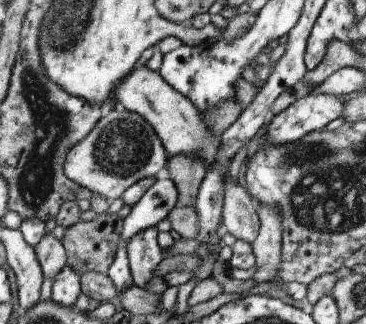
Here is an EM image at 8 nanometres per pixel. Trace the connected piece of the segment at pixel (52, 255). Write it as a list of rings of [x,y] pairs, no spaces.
[[[46,233],[35,249],[41,268],[44,270],[45,279],[54,282],[57,275],[68,265],[68,254],[64,244],[53,233]]]

